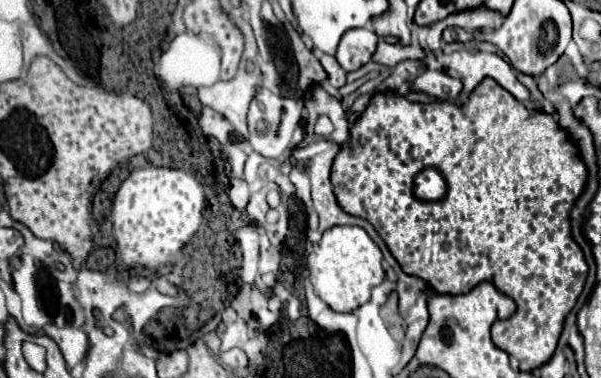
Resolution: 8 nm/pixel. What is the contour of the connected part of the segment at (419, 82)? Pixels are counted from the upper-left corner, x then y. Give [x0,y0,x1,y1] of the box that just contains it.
[410,69,462,101]

